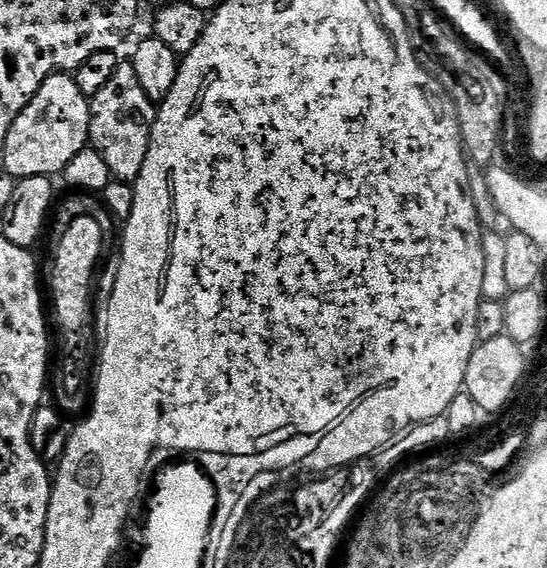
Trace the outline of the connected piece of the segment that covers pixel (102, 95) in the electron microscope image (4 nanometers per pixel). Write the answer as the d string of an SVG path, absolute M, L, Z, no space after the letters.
M119 62L116 73L100 93L96 93L90 99L90 142L89 146L108 165L111 176L120 183L133 183L140 177L140 169L144 169L144 157L148 157L148 145L154 128L154 116L156 104L150 100L148 93L140 89L140 80L136 77L136 69L133 62Z

